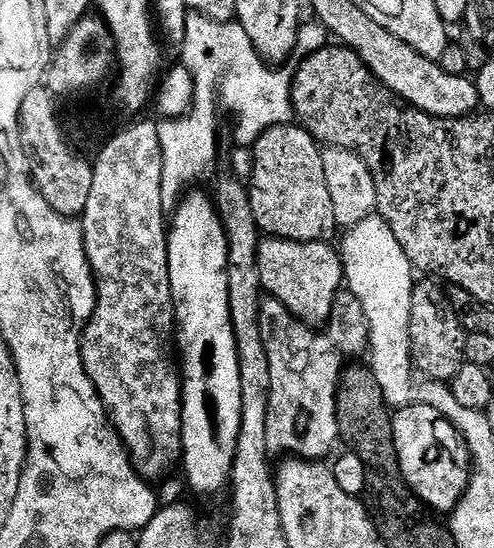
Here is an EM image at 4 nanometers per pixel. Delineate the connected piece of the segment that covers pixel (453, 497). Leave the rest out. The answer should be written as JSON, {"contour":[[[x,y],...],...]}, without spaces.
{"contour":[[[405,403],[398,409],[401,410],[392,414],[393,438],[403,479],[426,510],[452,514],[467,491],[473,473],[473,456],[469,454],[464,437],[442,413],[435,411],[435,407]]]}

